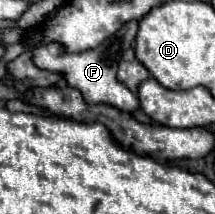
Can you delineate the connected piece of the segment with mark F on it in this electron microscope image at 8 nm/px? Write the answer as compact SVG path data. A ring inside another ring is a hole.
M130 21L116 35L112 35L106 41L102 41L98 47L82 51L82 53L66 53L64 47L60 43L54 43L54 41L52 43L42 43L42 45L34 47L32 61L34 61L34 65L38 69L62 75L66 79L66 83L70 87L78 89L82 93L82 97L86 97L86 101L90 101L92 105L104 103L104 105L114 105L114 109L122 109L126 113L134 113L134 111L140 109L138 99L126 85L122 85L116 79L116 71L118 71L120 57L132 45L132 41L136 37L136 31L138 31L138 23Z

